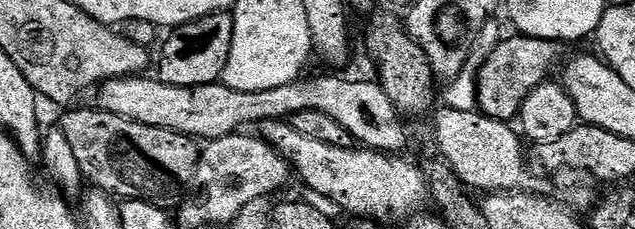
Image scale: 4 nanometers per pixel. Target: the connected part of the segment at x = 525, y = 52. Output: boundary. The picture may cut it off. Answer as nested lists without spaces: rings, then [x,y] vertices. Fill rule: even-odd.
[[[525,35],[513,36],[507,36],[491,53],[485,54],[481,58],[482,66],[477,66],[476,69],[477,112],[507,123],[513,122],[513,117],[515,120],[521,114],[524,99],[528,99],[528,95],[532,95],[532,91],[536,91],[536,87],[547,84],[551,80],[550,72],[554,68],[557,70],[567,56],[567,46],[563,42]]]

